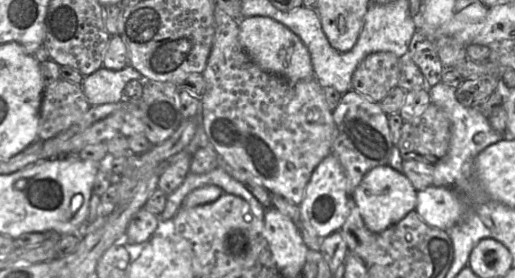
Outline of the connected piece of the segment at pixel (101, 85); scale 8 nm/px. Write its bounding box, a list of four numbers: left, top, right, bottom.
[81,65,141,106]

